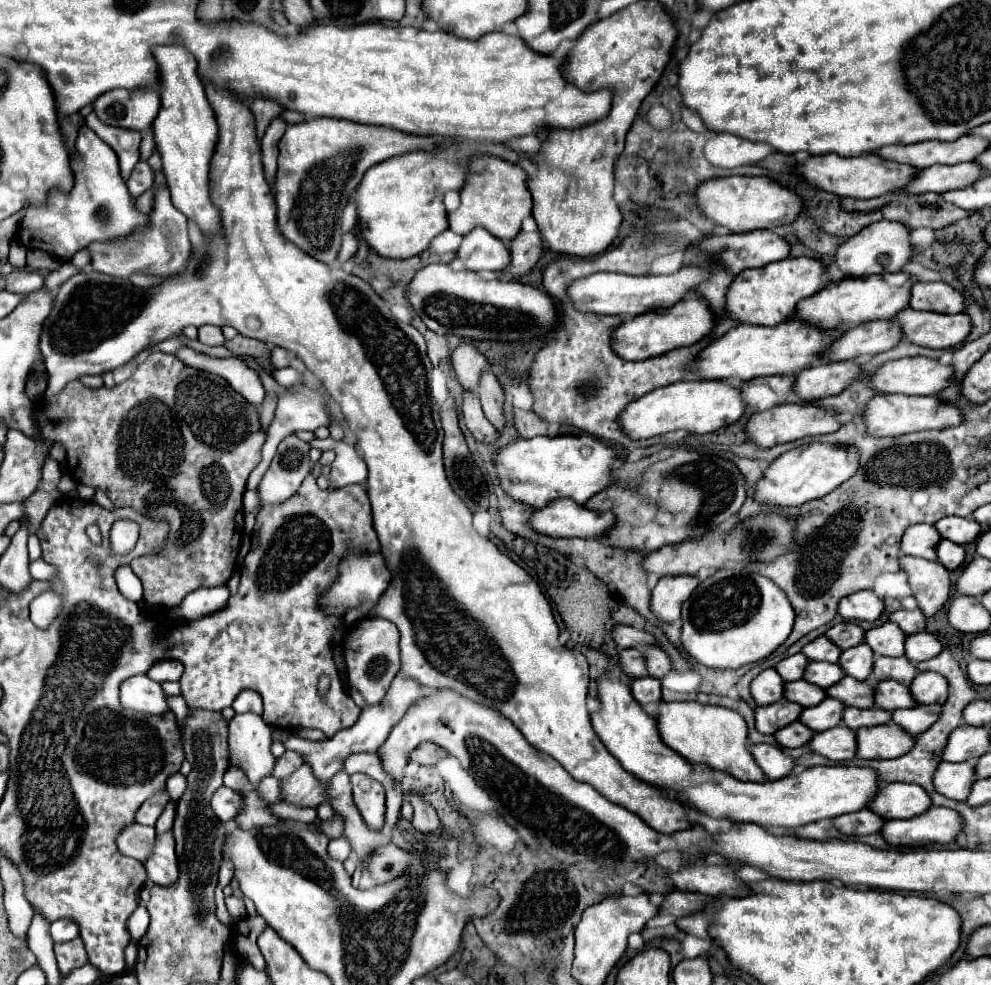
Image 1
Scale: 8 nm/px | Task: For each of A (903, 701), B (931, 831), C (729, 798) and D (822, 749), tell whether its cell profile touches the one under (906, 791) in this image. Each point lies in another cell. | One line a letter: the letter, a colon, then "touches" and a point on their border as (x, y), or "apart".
A: apart
B: touches (908, 818)
C: touches (873, 795)
D: apart

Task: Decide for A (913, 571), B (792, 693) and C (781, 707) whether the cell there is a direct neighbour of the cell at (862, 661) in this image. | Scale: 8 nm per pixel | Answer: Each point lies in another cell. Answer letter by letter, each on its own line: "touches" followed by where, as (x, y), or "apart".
A: apart
B: apart
C: apart

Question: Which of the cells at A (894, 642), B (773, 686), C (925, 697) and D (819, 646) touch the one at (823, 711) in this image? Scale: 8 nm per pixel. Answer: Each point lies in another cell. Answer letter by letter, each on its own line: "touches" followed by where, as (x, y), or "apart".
A: apart
B: apart
C: apart
D: apart

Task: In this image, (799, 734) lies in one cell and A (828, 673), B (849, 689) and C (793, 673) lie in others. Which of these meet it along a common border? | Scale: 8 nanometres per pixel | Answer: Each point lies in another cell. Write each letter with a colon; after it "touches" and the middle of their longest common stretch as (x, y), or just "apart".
A: apart
B: apart
C: apart

